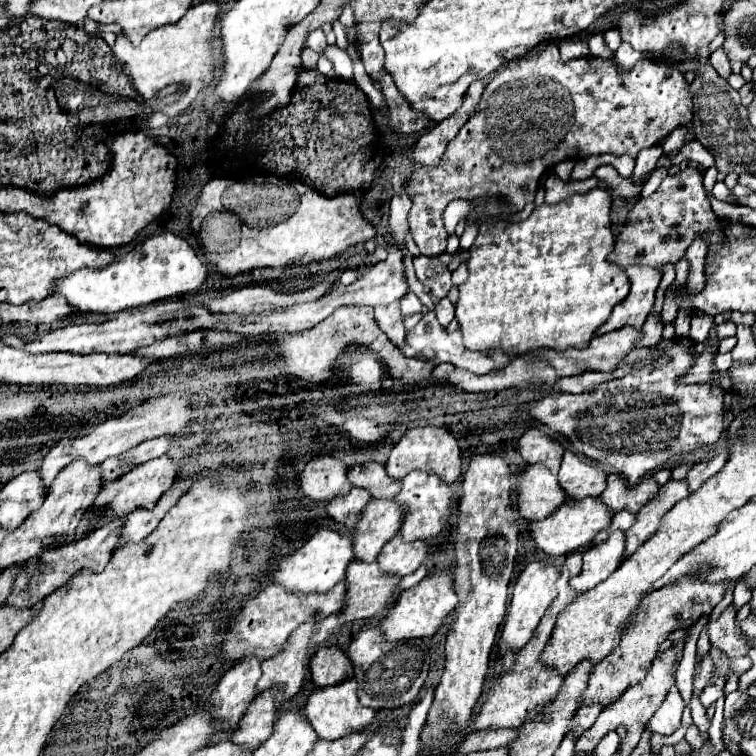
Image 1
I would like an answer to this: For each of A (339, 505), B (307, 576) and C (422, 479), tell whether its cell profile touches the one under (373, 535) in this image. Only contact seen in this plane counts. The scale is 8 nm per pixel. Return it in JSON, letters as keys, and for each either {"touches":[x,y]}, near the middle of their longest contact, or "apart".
{"A":{"touches":[361,513]},"B":{"touches":[352,544]},"C":{"touches":[405,513]}}

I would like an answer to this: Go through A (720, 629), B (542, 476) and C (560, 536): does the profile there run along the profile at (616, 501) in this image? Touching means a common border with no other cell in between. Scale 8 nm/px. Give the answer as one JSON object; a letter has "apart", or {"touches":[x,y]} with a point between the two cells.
{"A":"apart","B":"apart","C":{"touches":[606,504]}}

